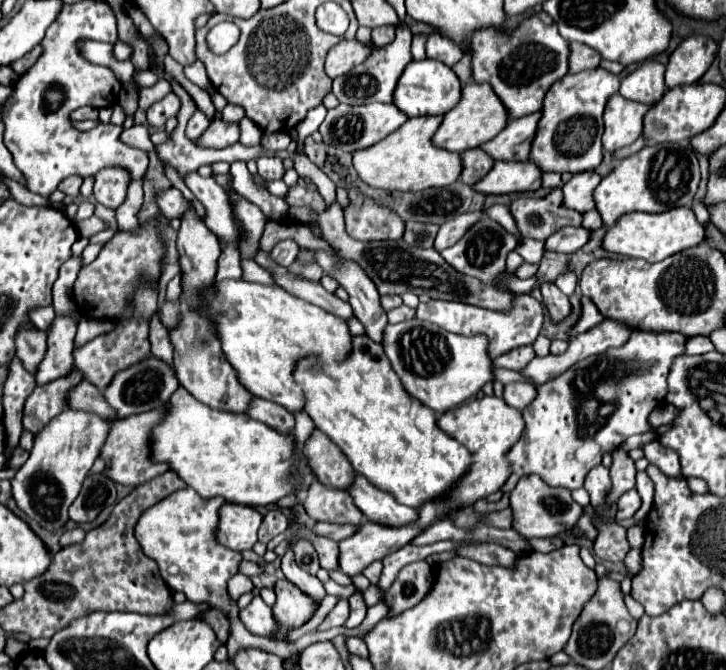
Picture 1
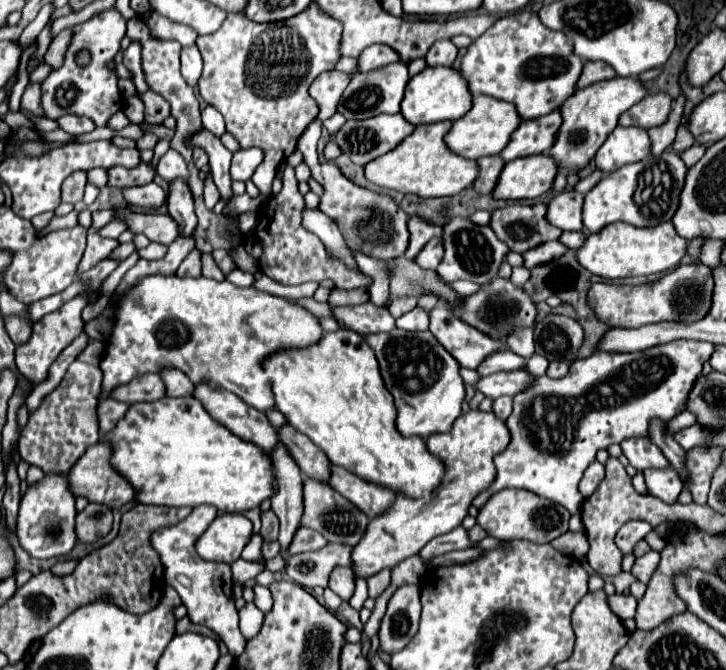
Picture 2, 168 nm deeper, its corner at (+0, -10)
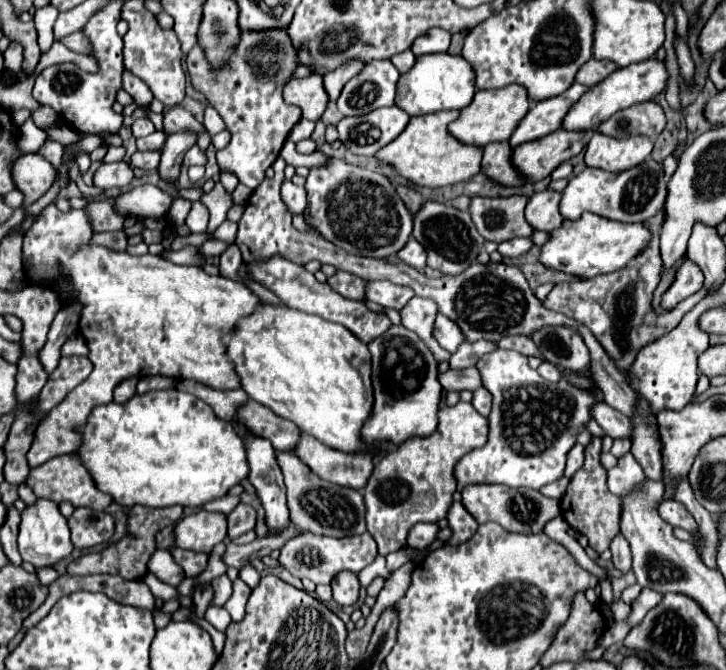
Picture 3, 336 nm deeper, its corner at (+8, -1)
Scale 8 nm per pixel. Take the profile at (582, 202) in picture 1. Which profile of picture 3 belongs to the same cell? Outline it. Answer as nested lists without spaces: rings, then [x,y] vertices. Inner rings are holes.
[[[552,189],[534,193],[526,205],[528,223],[540,231],[558,229],[564,223],[564,217],[560,213],[560,199],[562,195]]]

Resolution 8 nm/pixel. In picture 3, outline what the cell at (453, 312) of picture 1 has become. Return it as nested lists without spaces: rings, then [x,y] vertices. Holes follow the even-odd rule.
[[[442,313],[436,315],[434,337],[436,337],[436,341],[440,343],[440,347],[444,347],[444,349],[450,351],[450,353],[454,353],[454,351],[466,341],[466,337],[462,335],[460,327],[458,327],[452,319],[448,319],[446,315],[442,315]]]

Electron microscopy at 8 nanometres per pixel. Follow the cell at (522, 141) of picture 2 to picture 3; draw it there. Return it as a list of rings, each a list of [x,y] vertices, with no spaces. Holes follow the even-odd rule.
[[[572,83],[572,87],[568,91],[564,91],[562,95],[532,103],[526,117],[518,123],[516,131],[512,133],[510,147],[518,147],[520,143],[546,137],[546,135],[554,133],[556,129],[560,129],[560,123],[562,123],[564,115],[568,113],[570,105],[574,101],[578,101],[578,97],[586,91],[588,91],[586,85]]]

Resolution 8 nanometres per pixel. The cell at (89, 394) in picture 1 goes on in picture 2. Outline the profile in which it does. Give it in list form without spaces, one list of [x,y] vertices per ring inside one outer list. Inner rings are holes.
[[[106,398],[100,402],[98,408],[98,424],[100,424],[100,436],[104,436],[110,428],[116,426],[116,422],[126,414],[128,404],[118,402],[114,398]]]

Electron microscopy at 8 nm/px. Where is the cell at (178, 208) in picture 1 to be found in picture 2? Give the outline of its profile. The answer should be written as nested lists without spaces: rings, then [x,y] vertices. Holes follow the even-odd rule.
[[[154,182],[138,188],[122,190],[122,196],[130,206],[136,206],[136,208],[156,208],[166,202],[166,192]]]

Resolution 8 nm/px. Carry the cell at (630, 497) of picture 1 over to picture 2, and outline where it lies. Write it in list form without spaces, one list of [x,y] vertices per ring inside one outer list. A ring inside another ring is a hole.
[[[630,520],[628,524],[624,524],[618,530],[618,534],[616,534],[616,546],[620,548],[620,552],[624,556],[632,554],[634,552],[634,544],[638,544],[650,530],[652,530],[650,524],[642,522],[642,520]]]

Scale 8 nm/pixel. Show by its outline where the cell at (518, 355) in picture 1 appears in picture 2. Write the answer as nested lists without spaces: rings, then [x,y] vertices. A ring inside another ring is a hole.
[[[502,348],[498,352],[494,352],[494,356],[488,356],[478,368],[476,372],[480,376],[488,376],[494,372],[508,372],[508,370],[518,370],[526,360],[514,352],[510,352],[508,348]]]

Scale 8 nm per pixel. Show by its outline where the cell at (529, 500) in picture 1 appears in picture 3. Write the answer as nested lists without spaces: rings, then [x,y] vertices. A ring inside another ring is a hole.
[[[478,485],[478,487],[466,487],[466,491],[462,491],[462,503],[464,507],[470,511],[470,515],[474,515],[474,519],[482,525],[488,521],[494,521],[498,525],[502,525],[506,531],[514,531],[514,533],[540,533],[544,529],[544,525],[560,515],[560,507],[558,507],[558,499],[546,497],[540,491],[534,489],[526,489],[526,487],[506,487],[506,485]]]

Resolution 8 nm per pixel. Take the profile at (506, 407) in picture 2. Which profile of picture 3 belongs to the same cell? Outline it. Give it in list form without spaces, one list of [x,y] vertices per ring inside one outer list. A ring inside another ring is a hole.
[[[484,387],[478,389],[478,391],[474,391],[472,405],[476,407],[476,411],[478,411],[480,415],[488,417],[488,415],[490,415],[490,409],[492,409],[492,395],[490,395],[490,391],[486,391]]]

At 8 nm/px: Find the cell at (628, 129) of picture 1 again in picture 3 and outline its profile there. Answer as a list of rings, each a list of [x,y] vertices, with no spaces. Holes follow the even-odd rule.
[[[594,131],[586,147],[586,165],[606,171],[624,171],[642,163],[652,151],[652,139],[646,135],[630,135],[626,139],[614,139],[600,131]]]

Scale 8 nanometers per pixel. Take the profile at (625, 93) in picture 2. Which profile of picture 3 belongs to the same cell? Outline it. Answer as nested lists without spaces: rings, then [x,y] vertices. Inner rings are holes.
[[[648,59],[642,63],[634,63],[628,67],[622,67],[614,73],[610,73],[604,81],[600,81],[596,87],[590,87],[566,113],[564,121],[562,121],[562,129],[566,131],[592,131],[594,127],[598,127],[602,121],[606,121],[608,117],[612,117],[618,109],[626,109],[634,103],[640,101],[650,101],[654,99],[660,91],[666,89],[666,79],[668,73],[664,69],[664,63],[658,59]]]

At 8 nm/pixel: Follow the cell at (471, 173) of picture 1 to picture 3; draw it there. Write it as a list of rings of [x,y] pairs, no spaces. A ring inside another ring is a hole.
[[[506,141],[502,143],[490,143],[486,147],[482,147],[484,157],[482,157],[482,173],[492,179],[498,185],[504,187],[518,187],[522,185],[522,177],[518,173],[514,173],[512,163],[510,163],[510,155],[512,149]]]

